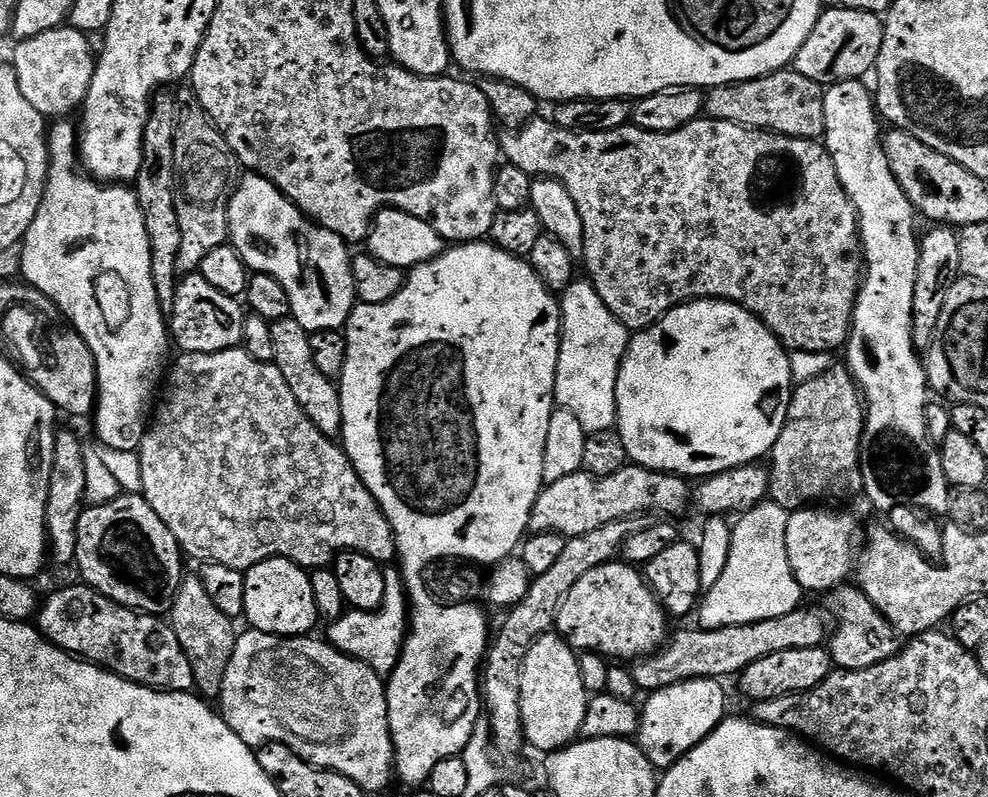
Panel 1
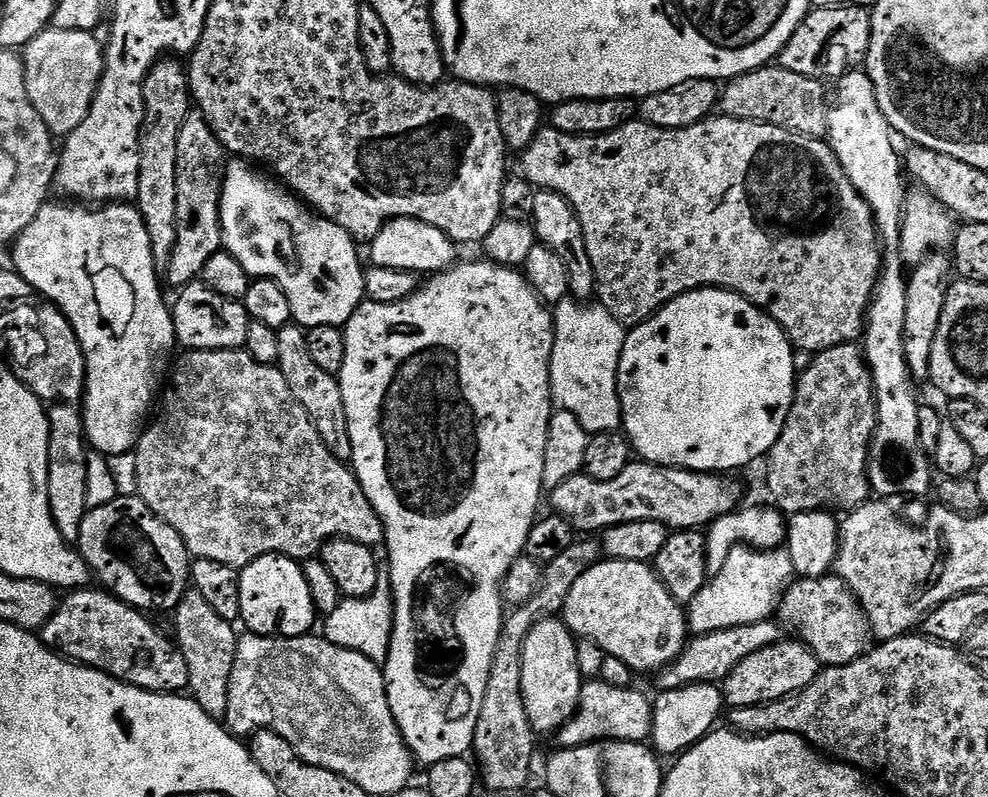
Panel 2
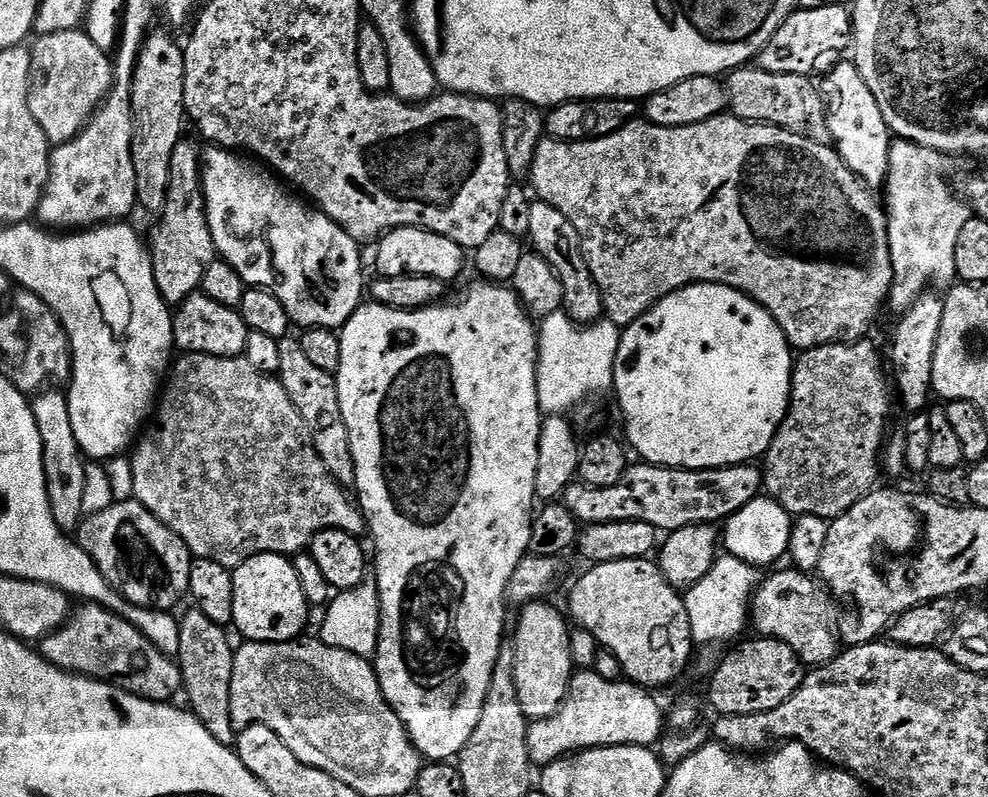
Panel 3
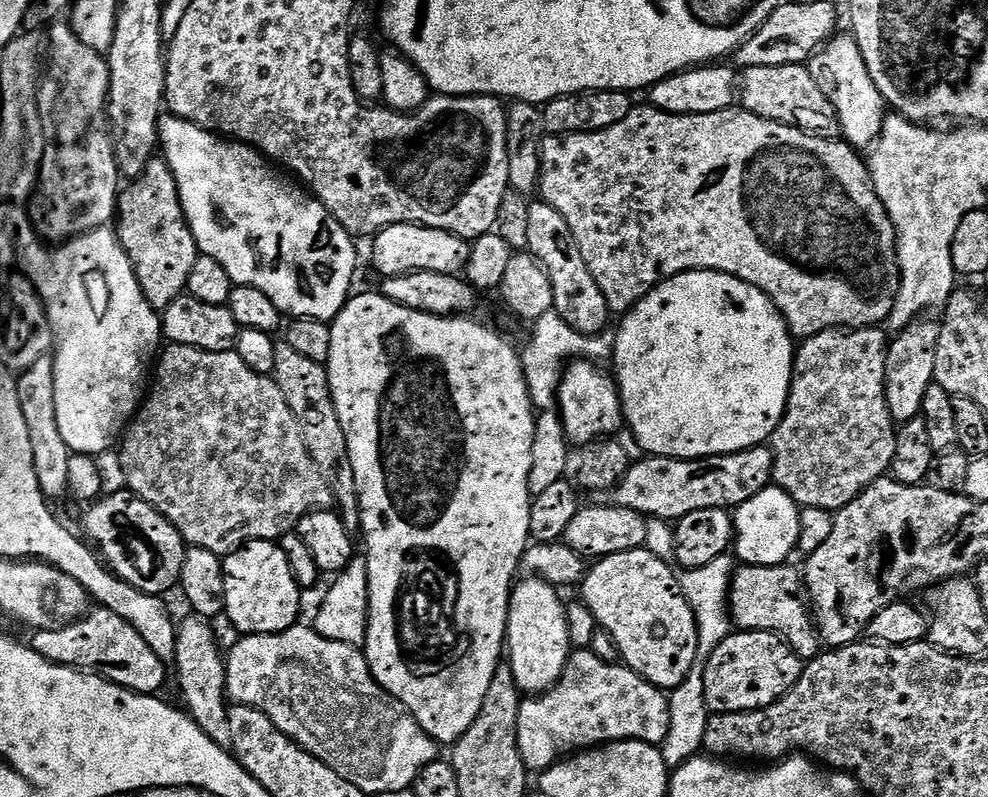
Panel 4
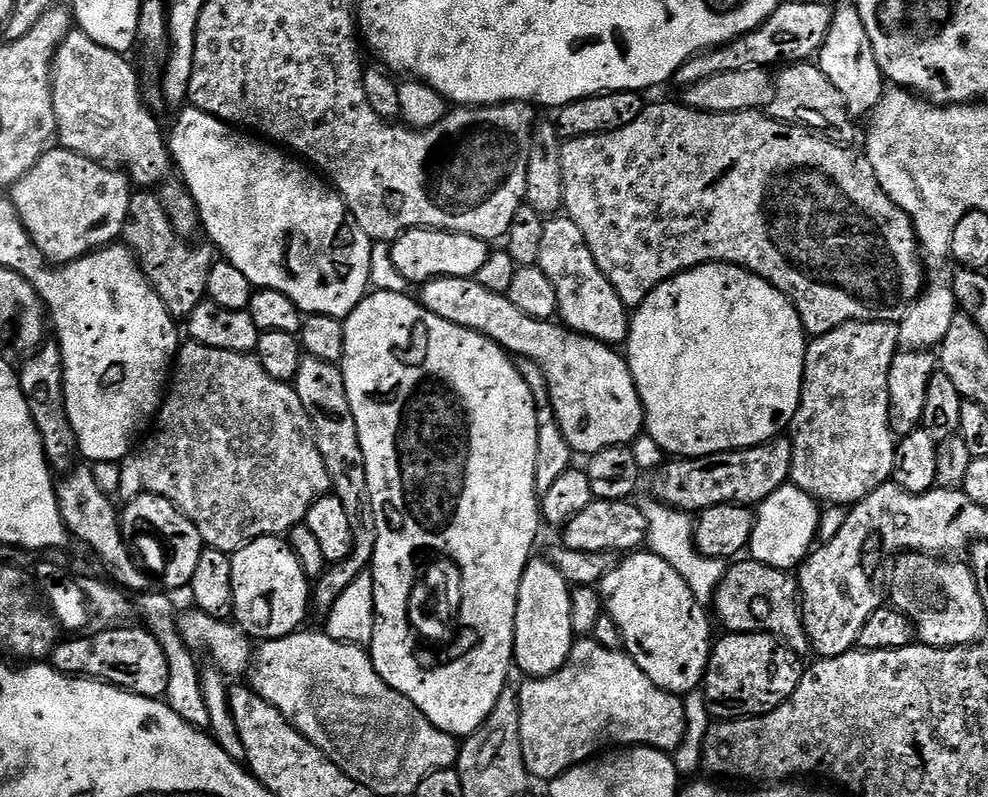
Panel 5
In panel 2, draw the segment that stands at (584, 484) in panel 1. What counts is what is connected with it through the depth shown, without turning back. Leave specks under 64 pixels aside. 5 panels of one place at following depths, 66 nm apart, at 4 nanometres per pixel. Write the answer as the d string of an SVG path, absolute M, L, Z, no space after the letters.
M633 462L618 474L618 478L610 478L610 482L598 482L586 475L571 476L562 486L551 489L552 504L555 515L565 516L573 529L584 534L600 534L605 530L625 524L626 522L662 522L669 530L700 530L710 526L715 520L730 516L741 507L740 499L744 496L744 488L738 481L732 480L728 474L711 472L689 472L686 468L662 468L658 464Z

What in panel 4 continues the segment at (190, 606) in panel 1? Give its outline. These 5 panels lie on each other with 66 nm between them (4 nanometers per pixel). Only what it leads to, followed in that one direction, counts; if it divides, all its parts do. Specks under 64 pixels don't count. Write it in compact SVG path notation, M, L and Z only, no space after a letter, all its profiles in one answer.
M189 616L178 628L179 640L176 666L180 668L180 684L190 709L189 715L220 748L234 748L234 732L227 684L227 661L224 650L212 630L213 625L203 617Z

